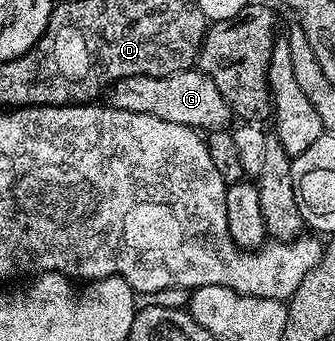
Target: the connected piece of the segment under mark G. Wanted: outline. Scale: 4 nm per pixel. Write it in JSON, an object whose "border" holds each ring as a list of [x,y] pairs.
{"border":[[[199,69],[171,73],[167,77],[127,77],[109,88],[107,103],[110,107],[127,109],[131,113],[147,113],[159,117],[159,121],[171,121],[201,133],[228,128],[231,120],[229,103],[223,93],[219,93],[215,81]]]}

